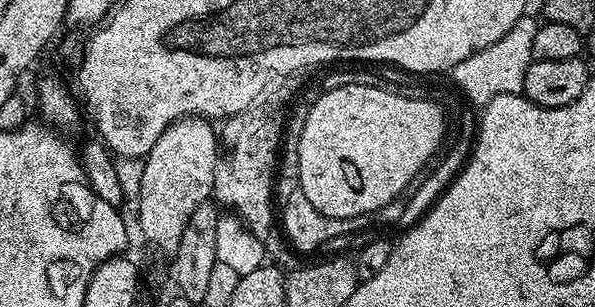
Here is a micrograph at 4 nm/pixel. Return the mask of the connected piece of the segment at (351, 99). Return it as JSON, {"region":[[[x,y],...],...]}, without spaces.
{"region":[[[354,82],[345,88],[333,88],[333,92],[325,92],[317,101],[310,103],[311,111],[299,130],[297,186],[303,191],[305,200],[309,200],[317,212],[325,212],[325,216],[361,216],[396,201],[400,197],[398,194],[424,173],[423,165],[435,153],[440,153],[439,145],[443,142],[442,108],[427,98],[410,98],[407,94],[394,94],[383,89],[382,85],[366,86]]]}

